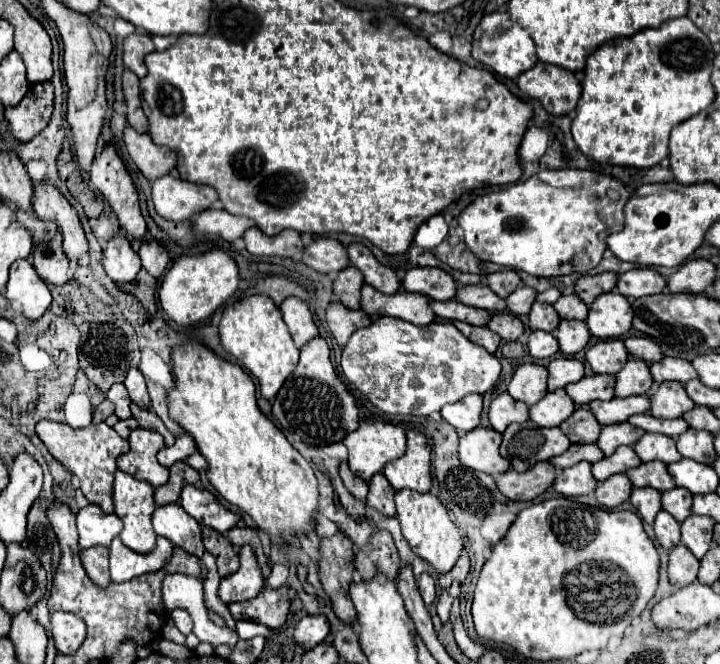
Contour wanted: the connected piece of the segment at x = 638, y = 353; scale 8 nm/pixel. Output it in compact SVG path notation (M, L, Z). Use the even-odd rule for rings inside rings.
M625 338L625 346L629 350L629 356L645 360L649 364L659 362L663 358L661 348L653 340L649 340L649 338Z

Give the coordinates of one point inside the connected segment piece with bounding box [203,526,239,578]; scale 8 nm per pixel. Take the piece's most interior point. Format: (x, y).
(227, 560)

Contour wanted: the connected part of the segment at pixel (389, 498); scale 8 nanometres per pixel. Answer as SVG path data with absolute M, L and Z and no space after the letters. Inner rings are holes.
M377 472L371 480L369 480L369 494L367 494L367 504L373 506L375 510L383 512L385 516L395 516L395 502L393 502L395 490L391 488L391 484L387 482L387 478Z

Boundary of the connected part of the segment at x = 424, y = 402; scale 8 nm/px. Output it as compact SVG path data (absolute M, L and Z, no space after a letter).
M383 316L371 322L367 328L353 332L351 340L343 348L341 370L349 384L353 384L361 394L365 394L373 406L385 414L415 414L429 416L441 410L445 404L459 402L467 394L485 394L501 374L501 362L489 354L483 346L467 340L453 322L431 322L429 326L415 326L411 322Z

